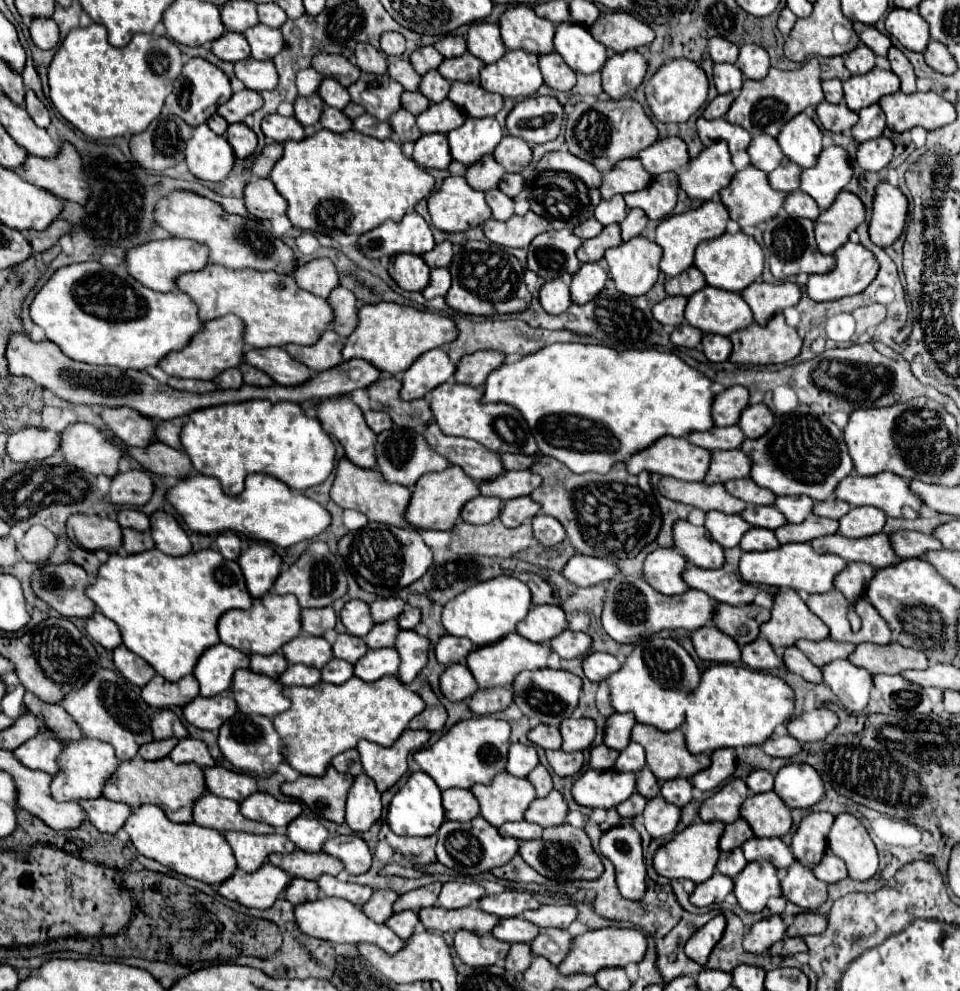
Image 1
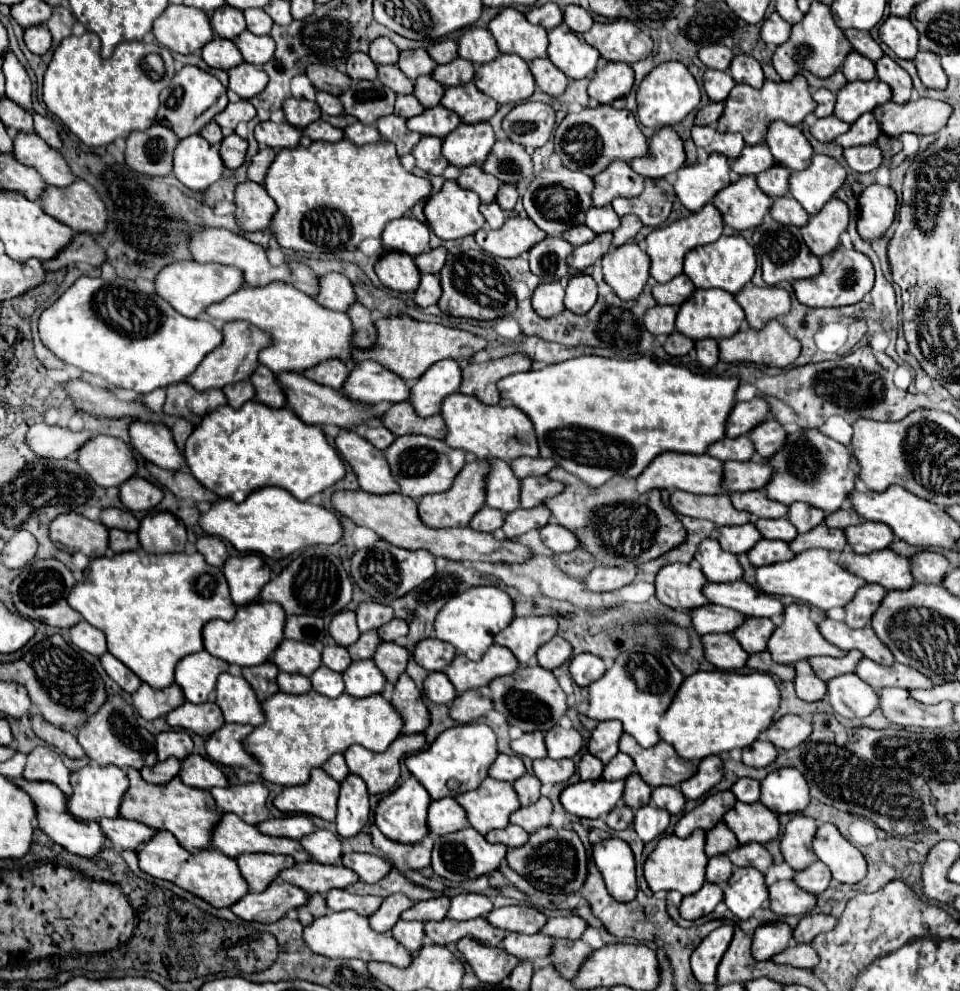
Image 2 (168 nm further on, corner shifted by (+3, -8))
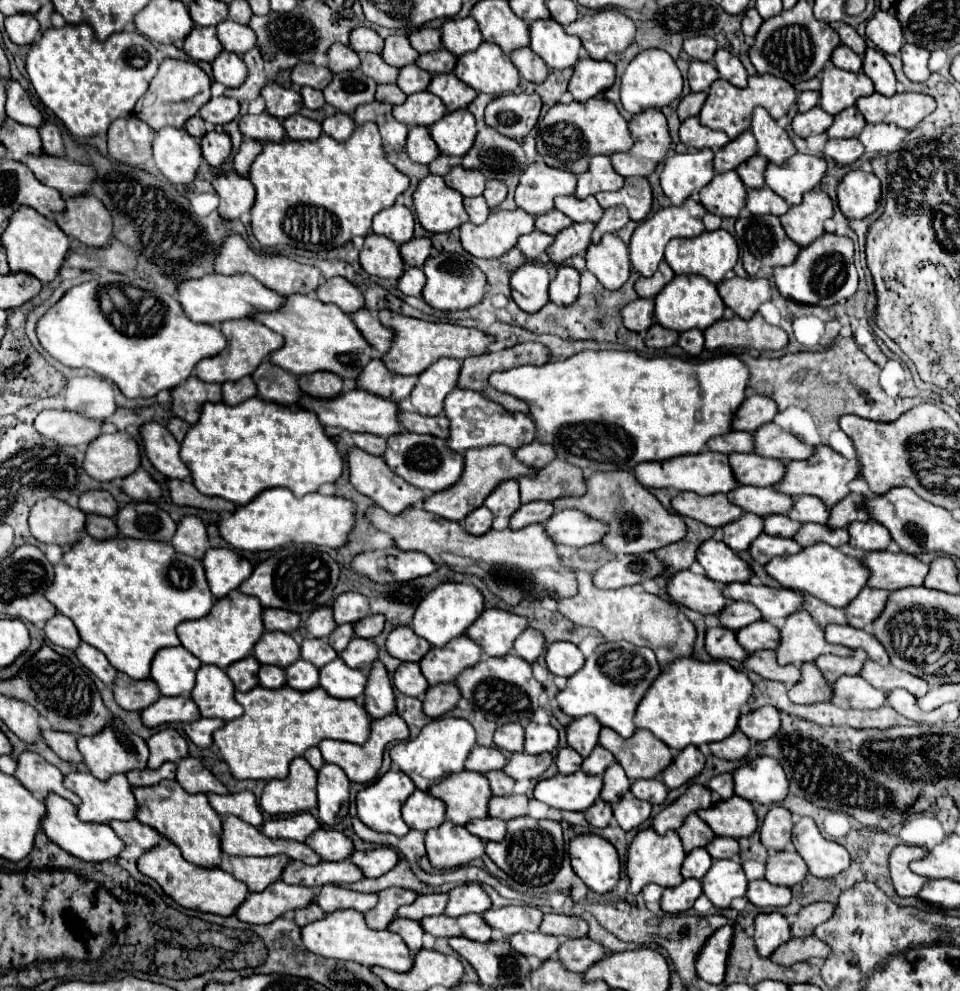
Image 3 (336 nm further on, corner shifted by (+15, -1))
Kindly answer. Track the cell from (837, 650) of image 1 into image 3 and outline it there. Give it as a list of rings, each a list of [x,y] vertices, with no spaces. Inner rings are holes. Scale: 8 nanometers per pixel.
[[[854,650],[852,658],[820,656],[820,660],[816,660],[816,664],[822,670],[824,678],[830,684],[834,684],[840,676],[858,676],[862,672],[862,666],[866,660],[868,660],[868,654],[864,650]]]

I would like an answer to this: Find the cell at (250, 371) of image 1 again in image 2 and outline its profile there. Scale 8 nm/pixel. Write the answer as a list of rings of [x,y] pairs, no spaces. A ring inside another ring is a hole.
[[[258,365],[256,371],[250,375],[250,383],[256,389],[256,401],[270,405],[270,407],[284,407],[286,405],[286,397],[274,377],[272,371],[268,371],[268,367]]]

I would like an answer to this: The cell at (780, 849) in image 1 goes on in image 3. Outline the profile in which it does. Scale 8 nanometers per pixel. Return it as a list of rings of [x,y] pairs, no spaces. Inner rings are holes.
[[[714,838],[712,842],[706,844],[706,850],[714,860],[720,860],[720,858],[740,860],[738,858],[738,842],[734,838]]]

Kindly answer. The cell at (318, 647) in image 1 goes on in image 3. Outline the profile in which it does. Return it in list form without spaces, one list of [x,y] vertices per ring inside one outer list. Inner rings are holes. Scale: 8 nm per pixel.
[[[264,632],[256,642],[252,656],[260,664],[274,664],[286,668],[300,658],[300,646],[286,632]]]

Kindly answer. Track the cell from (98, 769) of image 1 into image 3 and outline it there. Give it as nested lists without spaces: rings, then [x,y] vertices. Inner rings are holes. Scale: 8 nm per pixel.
[[[72,772],[64,778],[64,786],[70,788],[74,794],[78,794],[82,798],[82,804],[78,808],[78,816],[84,822],[96,822],[96,824],[108,824],[112,820],[134,820],[136,812],[138,812],[138,804],[136,798],[132,794],[132,786],[128,784],[126,776],[112,776],[112,780],[108,782],[98,782],[90,772]]]

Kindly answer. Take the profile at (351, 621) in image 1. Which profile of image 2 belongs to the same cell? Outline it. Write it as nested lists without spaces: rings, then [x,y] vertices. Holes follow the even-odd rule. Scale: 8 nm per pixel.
[[[340,611],[338,615],[334,615],[328,631],[330,631],[332,639],[342,647],[356,643],[356,639],[360,637],[360,631],[356,625],[356,613],[354,611]]]

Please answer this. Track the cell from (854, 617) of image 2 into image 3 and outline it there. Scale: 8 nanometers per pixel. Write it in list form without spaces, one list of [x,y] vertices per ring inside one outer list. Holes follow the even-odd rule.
[[[864,588],[864,592],[860,592],[860,596],[856,596],[856,600],[852,600],[852,604],[848,604],[846,608],[846,618],[848,624],[854,628],[864,628],[866,624],[872,624],[886,608],[890,592],[876,592],[872,588]]]

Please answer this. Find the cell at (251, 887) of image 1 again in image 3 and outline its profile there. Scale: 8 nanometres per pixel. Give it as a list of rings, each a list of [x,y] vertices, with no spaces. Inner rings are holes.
[[[282,880],[264,892],[252,892],[236,910],[236,916],[248,924],[270,924],[288,910],[300,910],[314,902],[314,890],[306,886],[292,886]]]

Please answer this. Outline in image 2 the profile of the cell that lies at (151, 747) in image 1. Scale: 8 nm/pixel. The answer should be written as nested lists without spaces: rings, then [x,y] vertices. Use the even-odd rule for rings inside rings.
[[[168,757],[166,761],[158,761],[154,767],[142,767],[140,773],[148,783],[162,785],[168,783],[174,775],[178,775],[178,769],[180,769],[180,761],[176,757]]]

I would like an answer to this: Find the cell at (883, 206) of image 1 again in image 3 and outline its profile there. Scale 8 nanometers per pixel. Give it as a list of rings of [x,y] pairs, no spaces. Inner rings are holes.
[[[862,170],[848,172],[838,182],[838,206],[850,220],[870,216],[880,204],[880,180]]]

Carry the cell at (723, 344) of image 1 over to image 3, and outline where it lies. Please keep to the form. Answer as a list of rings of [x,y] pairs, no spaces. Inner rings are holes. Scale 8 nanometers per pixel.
[[[692,328],[692,330],[688,330],[688,332],[682,332],[680,338],[678,338],[678,346],[680,346],[686,354],[690,354],[690,356],[700,354],[702,348],[704,348],[704,336],[702,336],[702,330]]]

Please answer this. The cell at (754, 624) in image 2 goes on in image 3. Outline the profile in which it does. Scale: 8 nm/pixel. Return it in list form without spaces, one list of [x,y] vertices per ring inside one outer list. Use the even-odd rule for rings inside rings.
[[[760,620],[756,624],[750,624],[748,628],[742,628],[738,632],[738,640],[740,640],[740,646],[746,648],[748,652],[776,650],[780,644],[780,630],[770,622]]]

